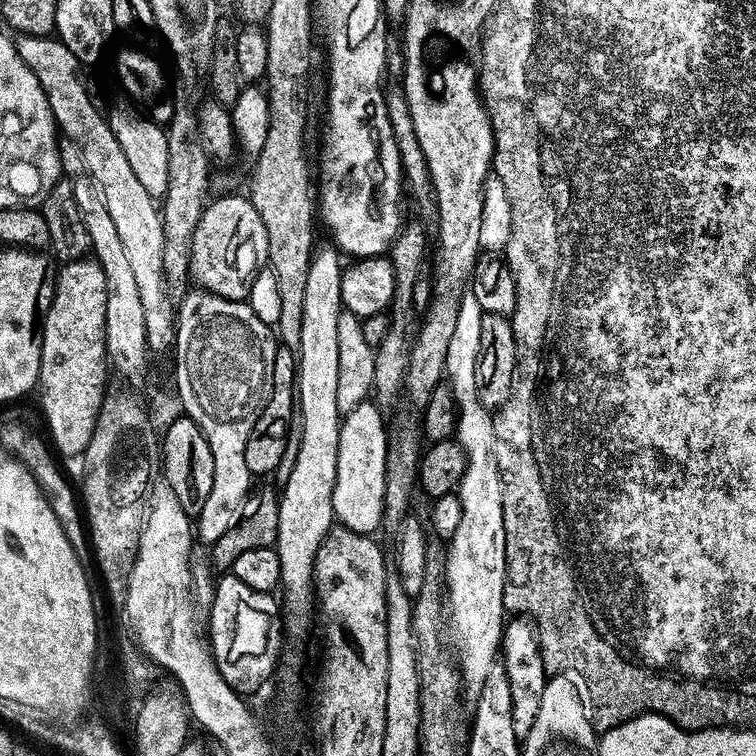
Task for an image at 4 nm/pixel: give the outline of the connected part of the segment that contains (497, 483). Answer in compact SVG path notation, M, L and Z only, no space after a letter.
M465 293L461 300L457 329L447 355L447 379L456 400L456 441L467 456L467 468L457 491L461 506L460 525L449 541L445 559L445 587L448 605L448 636L458 652L456 664L461 675L462 692L465 701L479 703L482 690L490 674L497 667L506 631L505 590L508 585L508 563L506 562L504 484L500 476L500 464L496 458L495 419L479 400L478 363L482 346L482 328L486 313L471 293Z

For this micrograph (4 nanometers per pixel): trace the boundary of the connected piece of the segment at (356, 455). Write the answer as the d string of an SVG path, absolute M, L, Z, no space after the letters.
M365 402L343 417L338 450L338 482L334 490L334 510L343 527L363 536L376 534L384 524L386 498L386 470L390 428L384 425L380 408Z

